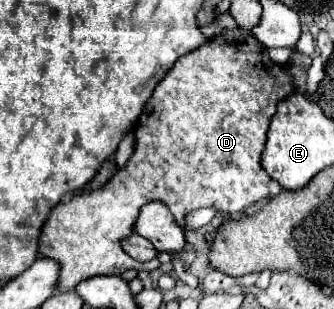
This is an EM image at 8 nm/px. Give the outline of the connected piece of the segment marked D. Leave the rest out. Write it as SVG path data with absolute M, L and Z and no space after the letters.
M208 41L206 45L202 45L200 49L180 57L176 61L176 65L166 73L166 77L158 83L158 87L154 89L154 95L148 99L142 115L138 117L138 127L136 127L136 151L132 153L132 157L128 159L128 163L124 167L120 167L114 172L114 177L100 189L100 191L94 191L94 193L84 193L84 195L76 195L72 197L68 203L60 203L56 205L46 223L42 225L42 233L40 233L40 243L38 243L38 257L52 257L58 265L60 265L60 277L58 277L58 285L56 285L56 293L66 293L66 291L72 291L76 289L76 285L80 281L86 281L88 277L96 277L96 275L122 275L126 269L152 269L152 263L138 263L134 261L132 257L128 257L122 247L120 247L120 239L128 237L133 232L134 223L136 223L136 217L138 217L138 211L144 203L150 203L150 201L162 201L170 207L170 211L174 213L178 225L184 225L184 215L192 209L200 209L200 207L216 207L220 213L228 213L228 215L238 215L242 213L246 207L250 205L256 205L260 201L264 201L268 197L268 181L270 177L266 175L266 171L260 167L260 153L264 149L264 143L266 143L266 131L268 131L268 125L270 125L270 119L272 115L276 113L276 105L278 101L282 101L284 97L288 97L290 93L294 91L292 87L292 79L290 79L290 73L288 73L288 63L284 65L276 65L273 61L270 61L268 57L268 48L263 45L263 50L260 51L258 47L254 45L230 45L228 41L222 41L222 43L214 43Z

